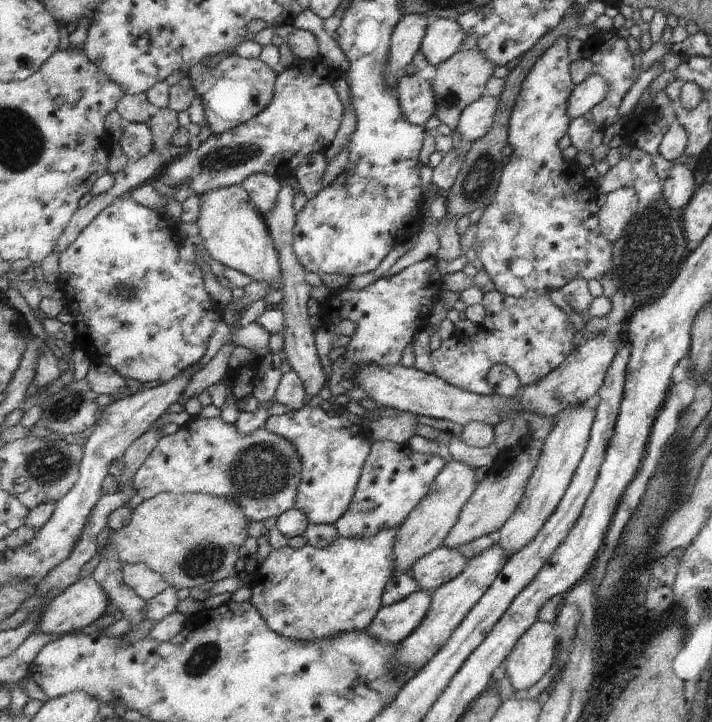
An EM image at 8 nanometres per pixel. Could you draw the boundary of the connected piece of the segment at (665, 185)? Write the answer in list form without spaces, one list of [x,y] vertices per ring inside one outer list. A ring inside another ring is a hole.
[[[675,164],[669,174],[666,179],[660,179],[663,200],[666,200],[667,208],[679,213],[682,206],[689,202],[696,184],[688,166]]]

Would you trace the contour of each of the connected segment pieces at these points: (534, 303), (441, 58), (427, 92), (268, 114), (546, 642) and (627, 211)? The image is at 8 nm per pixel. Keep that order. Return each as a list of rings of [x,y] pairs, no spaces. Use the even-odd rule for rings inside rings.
[[[493,289],[484,294],[482,306],[487,310],[486,318],[473,337],[455,333],[450,338],[443,340],[440,347],[430,354],[433,374],[441,377],[449,385],[480,396],[493,395],[495,393],[489,385],[488,375],[493,366],[502,363],[517,374],[522,386],[527,387],[538,383],[550,372],[561,367],[567,357],[577,350],[578,346],[573,347],[573,337],[577,331],[567,314],[556,306],[548,295],[535,299],[523,299],[511,297]]]
[[[432,20],[427,28],[421,52],[430,65],[430,71],[451,59],[459,51],[466,35],[457,21]]]
[[[429,73],[403,75],[396,90],[404,120],[423,128],[425,122],[436,114],[435,94]]]
[[[321,58],[312,60],[297,59],[295,64],[285,68],[285,70],[279,70],[278,79],[276,80],[274,89],[274,99],[270,101],[270,104],[263,113],[255,116],[255,118],[249,120],[246,124],[239,125],[234,130],[220,133],[217,136],[215,136],[215,134],[211,134],[211,136],[203,144],[201,144],[197,150],[190,150],[187,155],[168,163],[162,170],[161,179],[167,182],[170,186],[188,185],[193,190],[194,194],[203,195],[207,192],[215,191],[217,188],[221,189],[234,185],[243,185],[243,182],[245,182],[247,178],[250,178],[253,174],[258,173],[264,173],[265,175],[276,177],[279,180],[287,179],[288,177],[291,178],[291,176],[295,174],[297,166],[303,162],[303,158],[307,158],[309,154],[313,154],[315,152],[325,152],[326,149],[331,146],[331,142],[335,140],[335,136],[337,136],[337,130],[339,130],[339,126],[341,126],[341,120],[343,120],[345,110],[343,109],[343,102],[341,102],[341,98],[339,98],[339,94],[337,94],[337,90],[335,90],[335,74],[336,71],[333,70],[333,68],[326,66]]]
[[[538,620],[518,641],[506,661],[506,674],[514,691],[537,684],[553,666],[558,636],[553,624]]]
[[[623,187],[608,194],[606,201],[599,211],[603,236],[616,243],[628,227],[631,218],[635,216],[637,194],[633,188]]]

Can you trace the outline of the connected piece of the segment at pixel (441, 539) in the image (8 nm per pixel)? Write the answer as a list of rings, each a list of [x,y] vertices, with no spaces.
[[[453,460],[446,465],[446,468],[443,468],[431,486],[429,494],[426,495],[426,499],[415,508],[414,512],[411,512],[411,515],[400,526],[394,549],[395,575],[410,574],[417,560],[445,546],[446,539],[459,523],[463,508],[466,507],[478,488],[475,469]]]

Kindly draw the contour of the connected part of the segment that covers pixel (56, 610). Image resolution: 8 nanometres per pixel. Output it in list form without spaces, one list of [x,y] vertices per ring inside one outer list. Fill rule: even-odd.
[[[91,576],[81,578],[68,590],[65,590],[57,599],[53,599],[46,612],[42,615],[41,621],[36,627],[35,633],[46,633],[51,635],[67,635],[73,632],[83,631],[83,628],[93,624],[95,620],[110,613],[112,603],[109,594],[104,587],[95,581]]]

